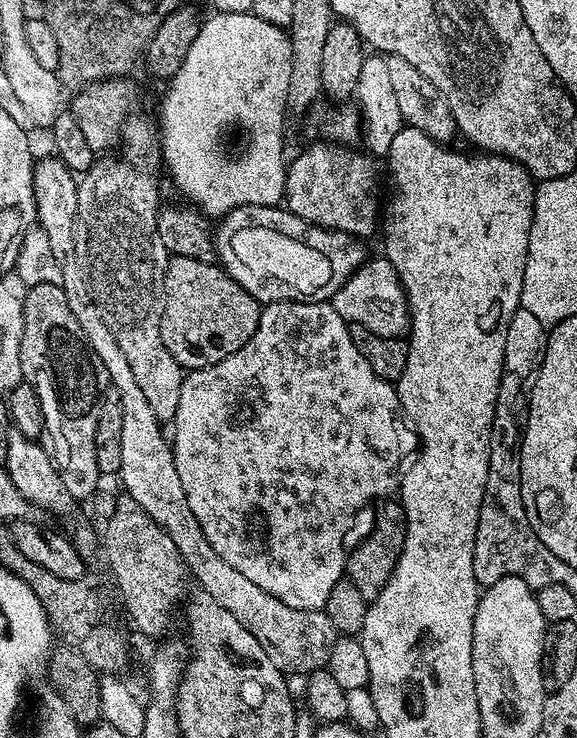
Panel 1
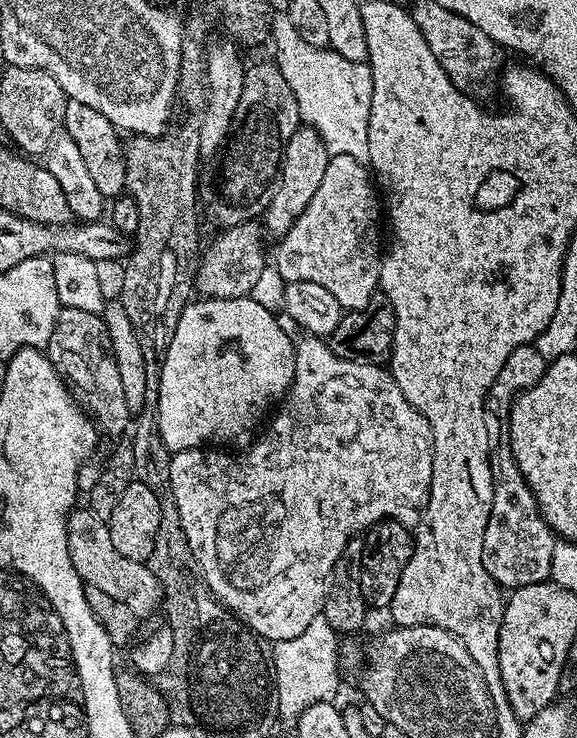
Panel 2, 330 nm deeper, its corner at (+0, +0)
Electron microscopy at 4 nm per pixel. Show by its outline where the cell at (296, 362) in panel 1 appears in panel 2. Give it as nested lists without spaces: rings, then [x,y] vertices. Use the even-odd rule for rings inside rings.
[[[305,335],[303,339],[304,341],[296,344],[294,378],[288,388],[288,395],[284,397],[278,411],[267,421],[266,427],[253,439],[247,449],[239,454],[233,454],[228,450],[213,450],[205,446],[177,452],[170,462],[168,475],[170,495],[176,503],[178,518],[182,522],[182,530],[188,539],[188,549],[192,551],[204,583],[211,588],[212,595],[225,608],[235,612],[252,631],[269,642],[298,638],[298,634],[302,634],[302,630],[306,630],[306,626],[310,626],[310,622],[314,622],[314,618],[323,613],[324,599],[328,593],[328,581],[332,578],[334,562],[338,562],[338,558],[344,552],[344,547],[352,539],[367,533],[372,525],[380,523],[381,520],[396,520],[409,530],[415,529],[428,504],[432,481],[430,422],[426,422],[424,415],[414,410],[410,402],[406,402],[406,394],[398,390],[398,382],[394,382],[391,371],[378,364],[338,358],[338,354],[334,354],[334,350],[328,345],[327,339],[319,336]]]

